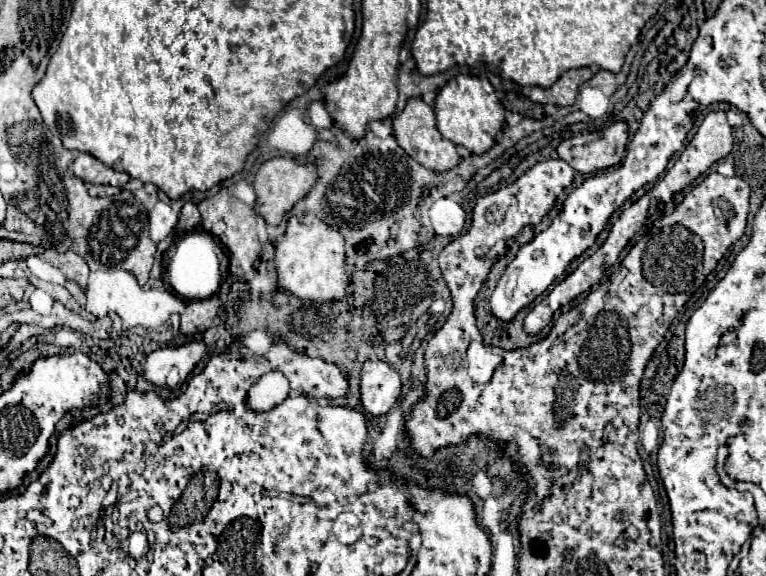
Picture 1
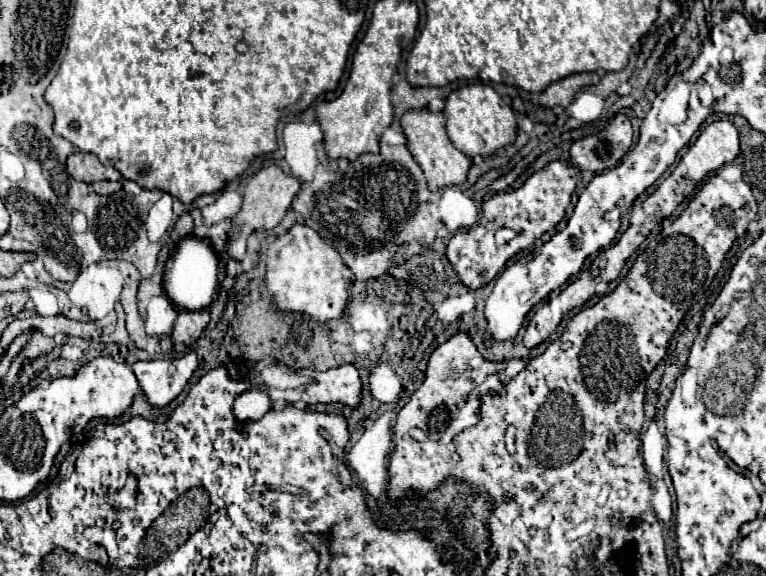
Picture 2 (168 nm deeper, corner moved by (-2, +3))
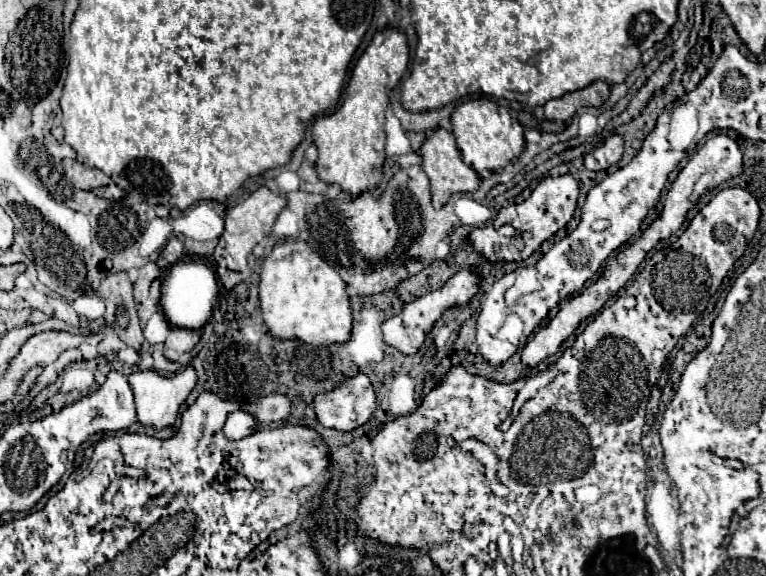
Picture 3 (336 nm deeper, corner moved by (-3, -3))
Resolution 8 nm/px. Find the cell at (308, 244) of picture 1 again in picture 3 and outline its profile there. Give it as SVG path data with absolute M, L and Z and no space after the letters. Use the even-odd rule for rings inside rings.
M302 241L276 243L262 263L260 309L270 333L278 339L300 339L310 345L344 343L352 331L352 311L342 277Z

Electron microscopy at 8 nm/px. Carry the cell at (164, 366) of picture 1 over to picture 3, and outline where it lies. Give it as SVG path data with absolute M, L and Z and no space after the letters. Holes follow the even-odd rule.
M188 365L184 371L174 373L174 375L160 375L156 371L136 371L128 375L128 383L134 391L138 421L146 427L162 429L162 427L170 427L176 421L180 405L186 401L188 393L196 385L196 371L192 365Z

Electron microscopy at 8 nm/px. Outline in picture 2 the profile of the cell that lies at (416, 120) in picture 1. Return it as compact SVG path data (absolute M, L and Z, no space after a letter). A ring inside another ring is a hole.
M429 109L409 111L401 119L401 127L403 127L405 137L407 137L407 149L411 151L415 161L421 165L421 169L427 177L427 185L433 193L439 191L441 187L447 187L447 185L465 183L467 171L471 167L471 159L465 153L461 153L459 149L455 149L453 143L449 141L447 133L445 133L443 113L431 113Z

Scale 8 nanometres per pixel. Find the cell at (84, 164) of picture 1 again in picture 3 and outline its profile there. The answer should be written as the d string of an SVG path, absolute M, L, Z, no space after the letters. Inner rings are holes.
M64 159L62 167L64 167L64 177L74 187L84 189L84 191L94 191L98 187L104 187L104 185L112 183L112 179L108 175L104 175L100 169L90 169L76 159Z

